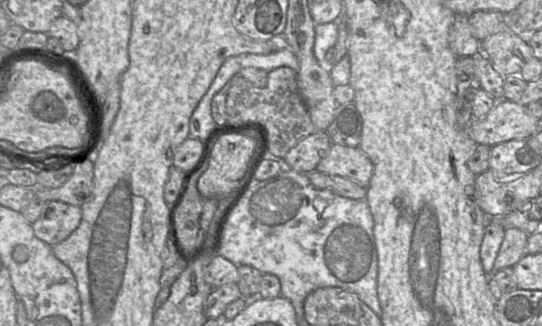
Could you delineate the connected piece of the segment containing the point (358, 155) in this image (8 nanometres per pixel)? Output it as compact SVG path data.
M332 144L328 153L318 163L316 170L349 178L367 188L374 166L370 158L359 147Z

